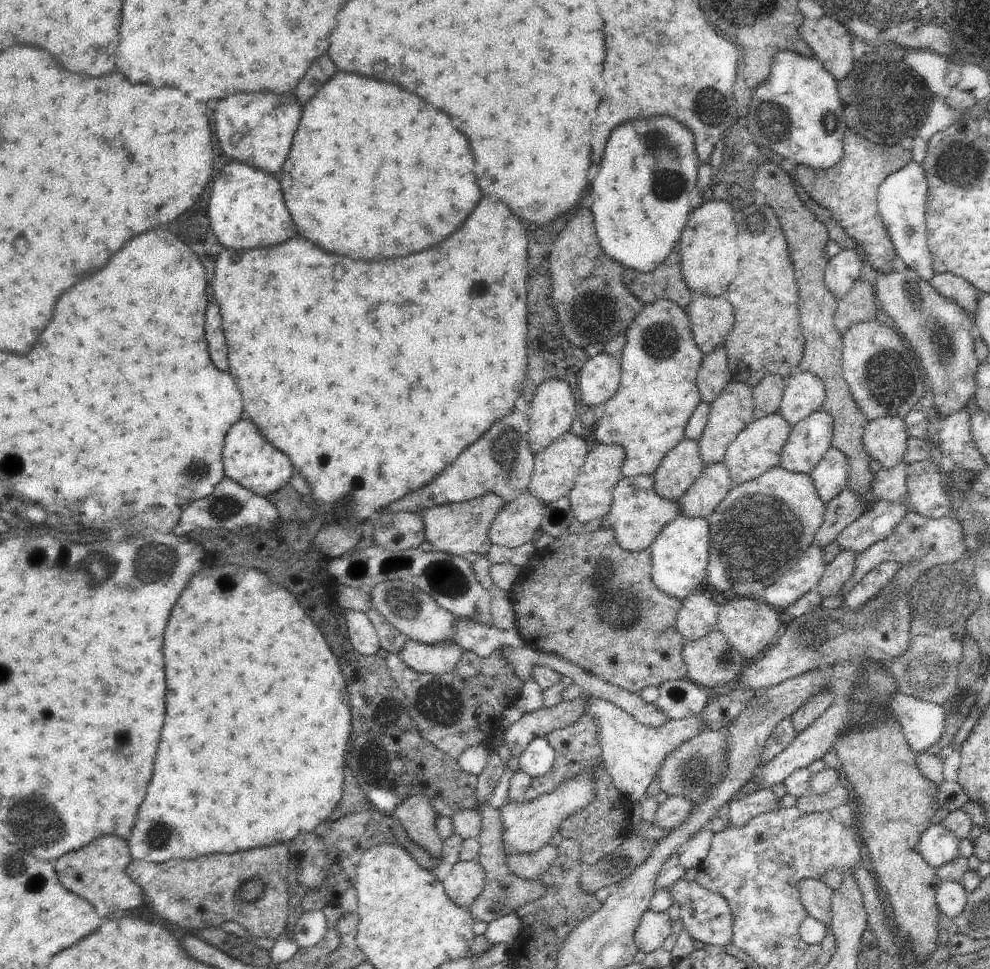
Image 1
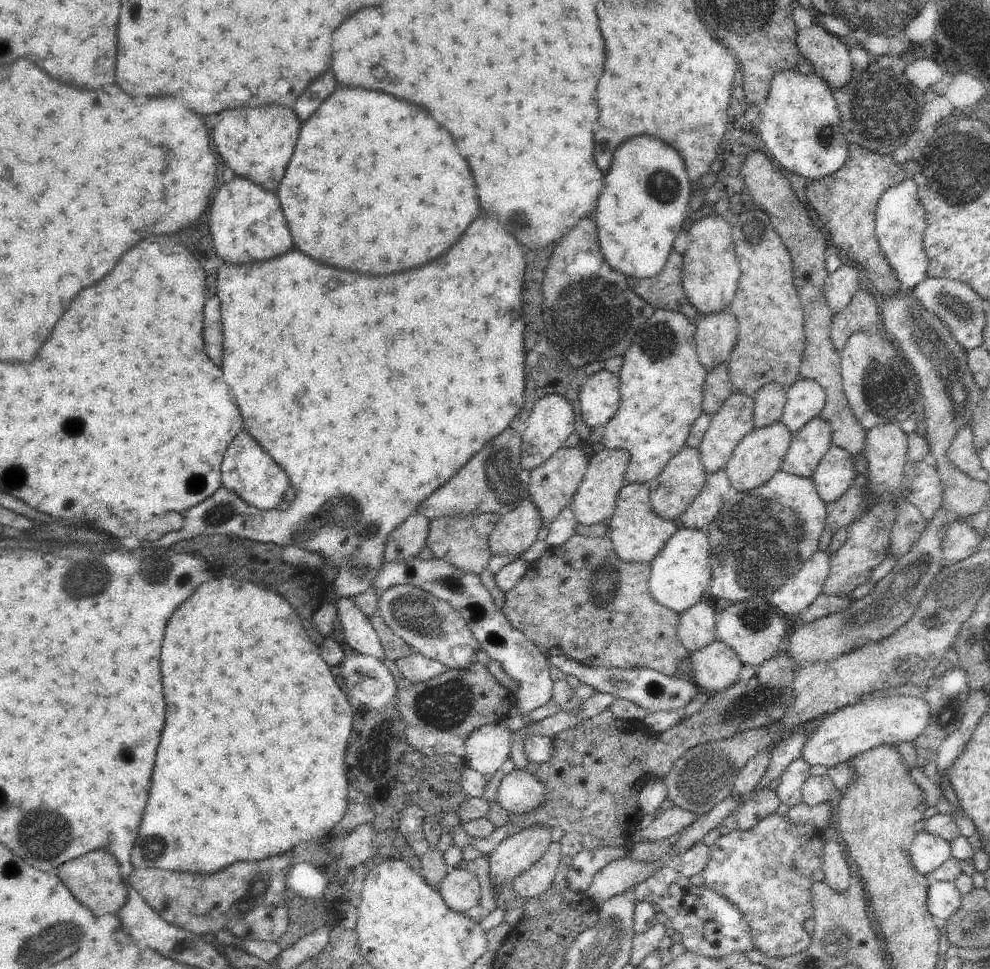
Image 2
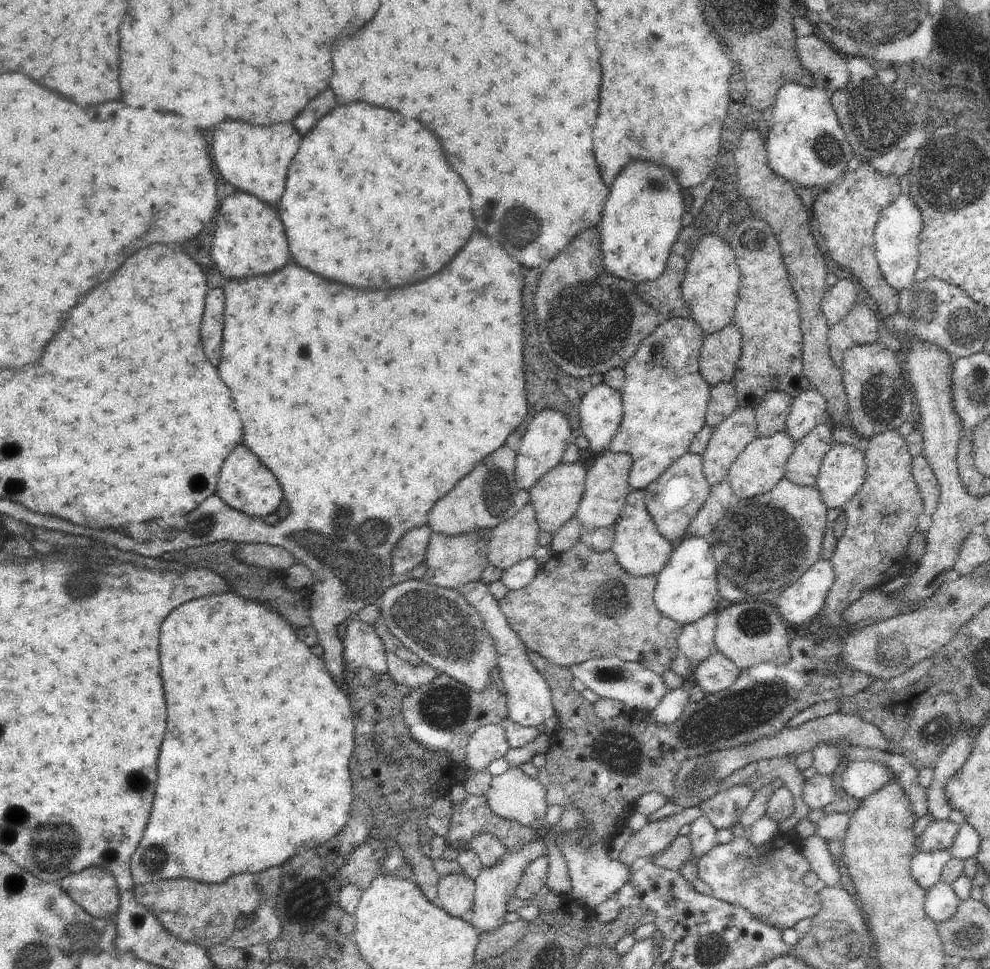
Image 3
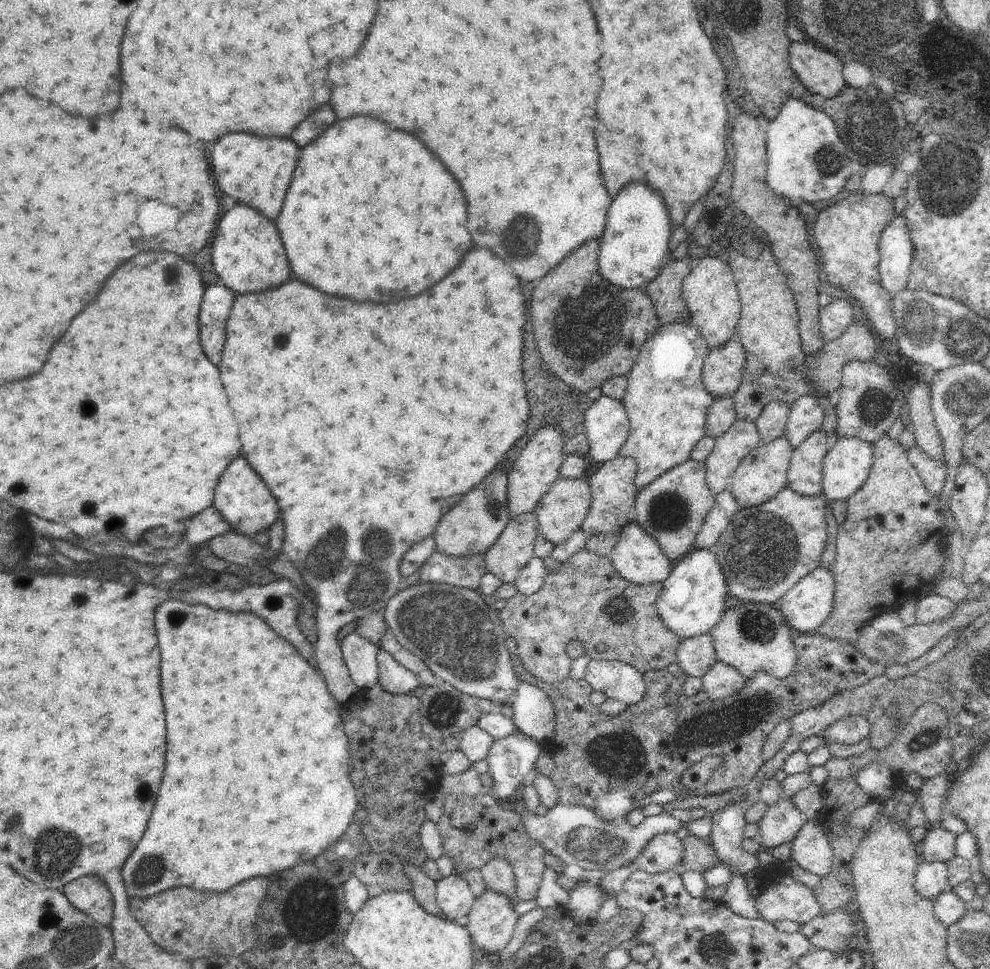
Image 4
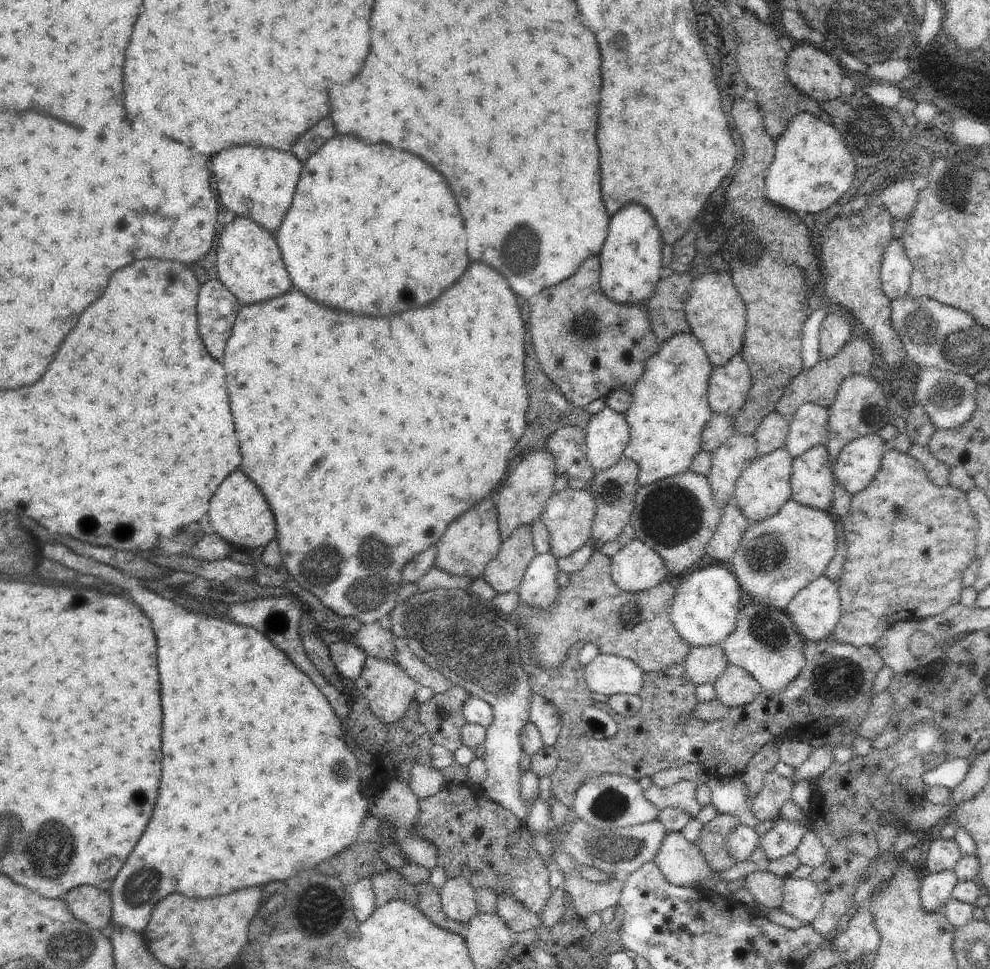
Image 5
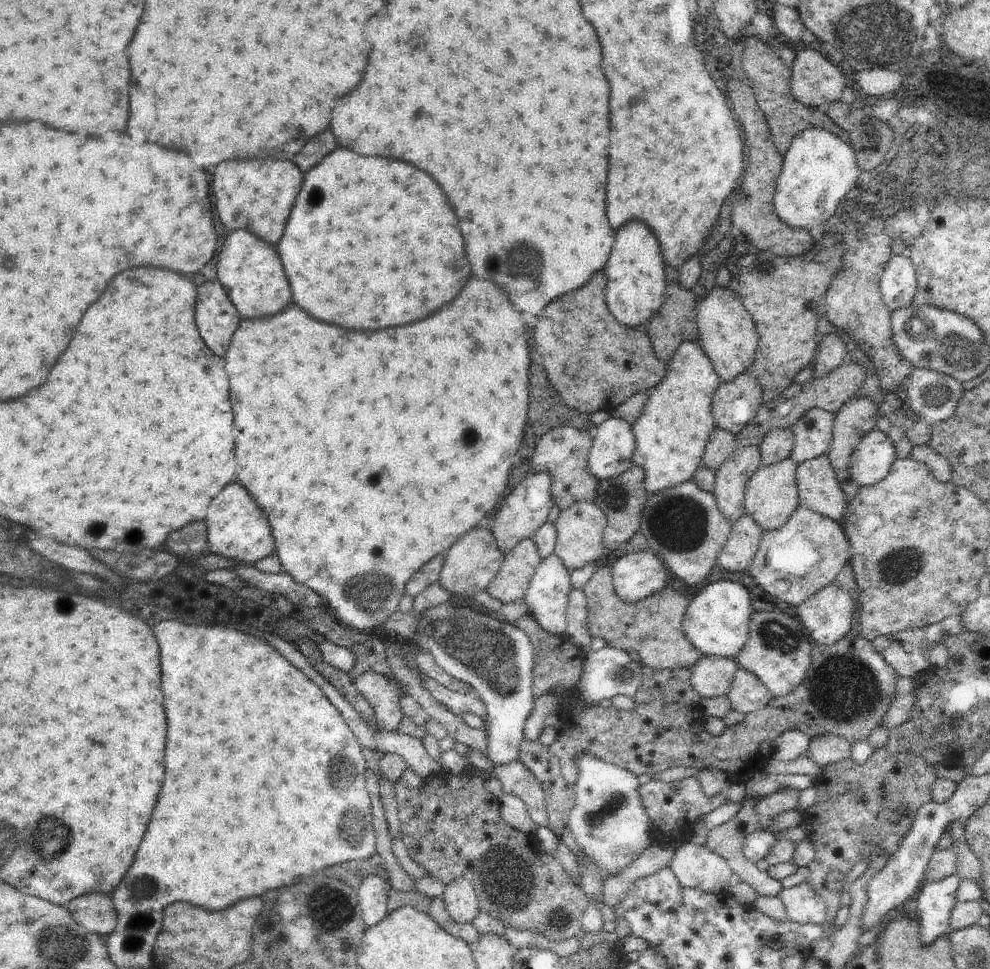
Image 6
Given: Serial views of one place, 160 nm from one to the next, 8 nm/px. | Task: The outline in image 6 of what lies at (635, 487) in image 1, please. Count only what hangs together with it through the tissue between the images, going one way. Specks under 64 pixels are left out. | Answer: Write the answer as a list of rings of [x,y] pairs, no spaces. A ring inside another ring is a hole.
[[[650,550],[618,558],[611,568],[615,594],[625,603],[637,603],[661,591],[671,580],[662,560]]]

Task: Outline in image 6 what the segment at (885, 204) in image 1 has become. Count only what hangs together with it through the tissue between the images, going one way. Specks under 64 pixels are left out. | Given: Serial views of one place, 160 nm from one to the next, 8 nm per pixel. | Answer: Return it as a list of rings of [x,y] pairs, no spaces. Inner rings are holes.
[[[892,255],[879,285],[882,300],[892,312],[912,306],[918,288],[912,259],[903,255]]]

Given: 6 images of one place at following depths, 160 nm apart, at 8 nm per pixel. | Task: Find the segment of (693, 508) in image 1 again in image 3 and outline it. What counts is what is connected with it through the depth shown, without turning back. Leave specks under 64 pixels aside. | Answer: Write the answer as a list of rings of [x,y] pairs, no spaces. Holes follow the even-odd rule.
[[[726,478],[716,486],[711,487],[709,497],[698,514],[692,519],[687,530],[688,537],[707,537],[711,535],[733,499],[731,484]]]

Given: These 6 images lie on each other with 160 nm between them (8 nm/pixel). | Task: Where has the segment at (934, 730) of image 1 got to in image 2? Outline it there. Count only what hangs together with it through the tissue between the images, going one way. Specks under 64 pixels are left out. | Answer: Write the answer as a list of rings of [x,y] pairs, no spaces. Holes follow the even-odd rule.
[[[916,696],[874,697],[848,704],[831,713],[811,734],[803,746],[801,756],[811,765],[822,764],[828,769],[840,763],[850,762],[857,754],[869,751],[882,744],[914,742],[924,734],[930,722],[930,704]]]

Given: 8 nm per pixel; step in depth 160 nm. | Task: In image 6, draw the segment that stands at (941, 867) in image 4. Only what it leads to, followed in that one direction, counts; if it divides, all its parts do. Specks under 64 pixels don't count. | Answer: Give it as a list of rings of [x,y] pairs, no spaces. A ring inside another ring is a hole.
[[[954,872],[940,882],[922,885],[912,900],[913,914],[919,922],[919,939],[923,947],[929,947],[942,935],[953,932],[949,920],[957,903],[960,881],[959,874]]]

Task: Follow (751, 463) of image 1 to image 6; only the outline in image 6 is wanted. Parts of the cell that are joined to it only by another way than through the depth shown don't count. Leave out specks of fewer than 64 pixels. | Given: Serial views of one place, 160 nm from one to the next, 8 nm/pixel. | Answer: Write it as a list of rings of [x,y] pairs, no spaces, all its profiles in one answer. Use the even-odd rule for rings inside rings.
[[[788,457],[778,464],[761,467],[747,482],[745,488],[744,508],[745,514],[750,515],[764,531],[773,531],[784,526],[785,522],[794,514],[799,506],[797,489],[798,465]]]

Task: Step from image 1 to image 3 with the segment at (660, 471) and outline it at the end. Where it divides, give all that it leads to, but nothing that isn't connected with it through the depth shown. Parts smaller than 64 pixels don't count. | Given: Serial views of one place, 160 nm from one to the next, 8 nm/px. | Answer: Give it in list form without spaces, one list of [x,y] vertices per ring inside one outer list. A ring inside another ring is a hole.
[[[688,452],[645,488],[645,505],[659,533],[677,546],[686,538],[692,519],[704,506],[710,491],[711,486],[703,473],[703,456]]]

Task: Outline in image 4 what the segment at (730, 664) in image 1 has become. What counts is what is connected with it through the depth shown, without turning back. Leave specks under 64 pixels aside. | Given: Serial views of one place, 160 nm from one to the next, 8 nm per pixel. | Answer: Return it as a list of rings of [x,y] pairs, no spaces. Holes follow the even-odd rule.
[[[716,661],[701,678],[701,690],[712,700],[725,699],[738,694],[748,682],[738,670],[722,661]]]

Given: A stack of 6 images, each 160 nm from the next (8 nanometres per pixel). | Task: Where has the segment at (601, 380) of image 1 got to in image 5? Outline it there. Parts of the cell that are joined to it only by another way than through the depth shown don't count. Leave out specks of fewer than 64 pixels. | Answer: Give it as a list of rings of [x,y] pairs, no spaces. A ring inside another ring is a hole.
[[[604,406],[598,411],[598,414],[592,416],[584,431],[586,456],[596,472],[602,472],[608,467],[614,466],[616,463],[622,461],[621,456],[630,442],[630,425],[627,421],[627,415],[620,414],[610,407]]]

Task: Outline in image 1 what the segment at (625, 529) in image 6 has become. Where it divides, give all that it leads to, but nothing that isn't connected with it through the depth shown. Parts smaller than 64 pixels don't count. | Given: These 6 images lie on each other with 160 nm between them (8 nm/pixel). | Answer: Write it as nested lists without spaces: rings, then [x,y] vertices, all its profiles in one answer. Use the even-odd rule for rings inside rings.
[[[592,442],[574,487],[568,492],[571,510],[575,520],[587,524],[595,519],[605,518],[612,506],[612,498],[616,484],[621,480],[621,467],[626,450],[616,443],[600,445]]]

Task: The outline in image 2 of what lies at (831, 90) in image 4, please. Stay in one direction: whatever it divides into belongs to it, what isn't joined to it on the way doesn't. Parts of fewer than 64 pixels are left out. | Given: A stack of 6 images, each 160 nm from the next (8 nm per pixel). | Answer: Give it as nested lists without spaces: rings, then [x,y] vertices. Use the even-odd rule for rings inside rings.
[[[821,24],[799,29],[797,47],[814,66],[815,74],[834,90],[850,82],[853,62],[849,55],[850,42],[824,30]]]

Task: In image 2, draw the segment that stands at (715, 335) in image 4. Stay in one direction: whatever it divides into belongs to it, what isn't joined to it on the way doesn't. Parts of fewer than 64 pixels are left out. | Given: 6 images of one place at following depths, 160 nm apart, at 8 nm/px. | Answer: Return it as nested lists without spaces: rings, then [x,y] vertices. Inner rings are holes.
[[[714,214],[695,222],[687,234],[689,235],[690,245],[683,256],[682,278],[682,286],[687,301],[697,310],[698,316],[718,314],[722,310],[726,310],[734,300],[735,290],[742,274],[737,254],[738,247],[733,239],[733,227],[728,224],[728,219]]]

